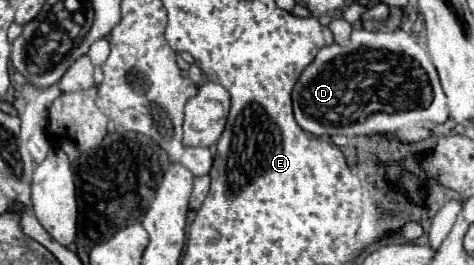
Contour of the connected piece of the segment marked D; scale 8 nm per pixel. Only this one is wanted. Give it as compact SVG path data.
M359 27L353 29L349 45L333 43L323 47L313 59L313 63L301 73L301 77L293 87L293 113L295 113L295 121L305 131L317 137L395 133L399 131L399 127L409 127L423 121L445 123L449 119L445 93L441 91L437 71L431 63L427 49L401 27L393 31L367 31Z

